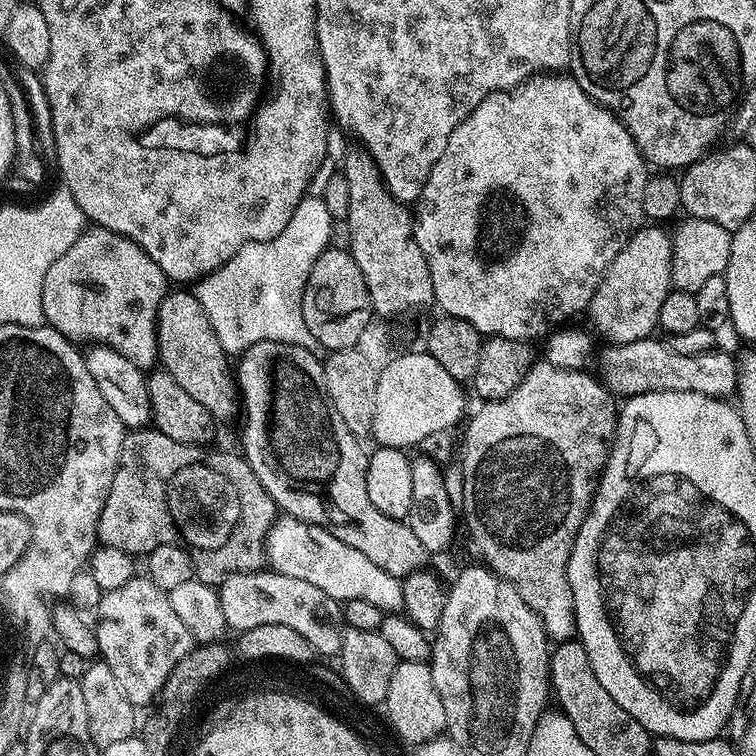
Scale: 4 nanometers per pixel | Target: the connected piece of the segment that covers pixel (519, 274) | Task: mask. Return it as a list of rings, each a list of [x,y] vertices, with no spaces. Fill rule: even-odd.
[[[540,74],[531,81],[532,85],[532,108],[527,108],[526,105],[520,104],[520,100],[516,96],[512,96],[511,91],[497,91],[488,95],[486,101],[486,109],[488,108],[488,116],[480,117],[480,114],[475,115],[465,121],[461,121],[459,126],[451,132],[450,138],[446,142],[446,150],[442,152],[438,162],[431,168],[427,182],[422,186],[420,191],[420,199],[414,204],[414,220],[415,220],[415,239],[418,246],[425,255],[428,266],[428,274],[432,276],[432,284],[434,290],[435,305],[445,315],[462,318],[463,321],[470,322],[482,336],[493,337],[501,336],[502,338],[510,338],[511,340],[522,340],[525,342],[536,342],[536,339],[547,337],[563,320],[568,320],[571,316],[576,316],[579,312],[583,313],[588,307],[588,303],[594,298],[594,294],[598,290],[602,277],[607,273],[610,262],[614,262],[614,258],[622,250],[622,246],[626,246],[626,242],[632,236],[632,233],[637,231],[645,223],[646,217],[643,212],[643,187],[646,186],[647,180],[650,177],[649,169],[646,167],[646,161],[640,154],[640,147],[632,140],[632,135],[628,129],[620,123],[620,119],[615,114],[608,111],[607,108],[599,107],[596,101],[589,98],[579,86],[574,82],[564,80],[551,80],[553,78],[548,74]]]

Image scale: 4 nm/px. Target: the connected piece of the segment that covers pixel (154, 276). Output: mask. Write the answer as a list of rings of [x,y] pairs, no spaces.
[[[92,226],[46,270],[40,310],[47,327],[56,328],[67,340],[93,340],[93,345],[112,348],[148,370],[158,360],[156,313],[169,288],[163,270],[135,242]]]

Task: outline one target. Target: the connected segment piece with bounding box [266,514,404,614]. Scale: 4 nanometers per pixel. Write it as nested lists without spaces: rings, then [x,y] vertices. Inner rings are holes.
[[[284,514],[273,523],[268,530],[266,553],[271,571],[281,572],[290,578],[302,578],[302,582],[310,582],[310,586],[318,586],[330,598],[337,602],[363,598],[366,602],[374,602],[385,614],[395,613],[404,607],[404,586],[397,577],[386,574],[382,566],[374,566],[362,550],[354,550],[354,546],[346,546],[334,534],[313,524],[305,524],[293,516]]]

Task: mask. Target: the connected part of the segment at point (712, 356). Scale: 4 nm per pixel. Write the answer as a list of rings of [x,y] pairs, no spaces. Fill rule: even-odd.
[[[663,339],[635,340],[609,347],[604,356],[603,383],[620,398],[641,396],[643,392],[697,392],[717,398],[728,398],[738,388],[738,364],[721,350],[702,354],[678,354]]]

